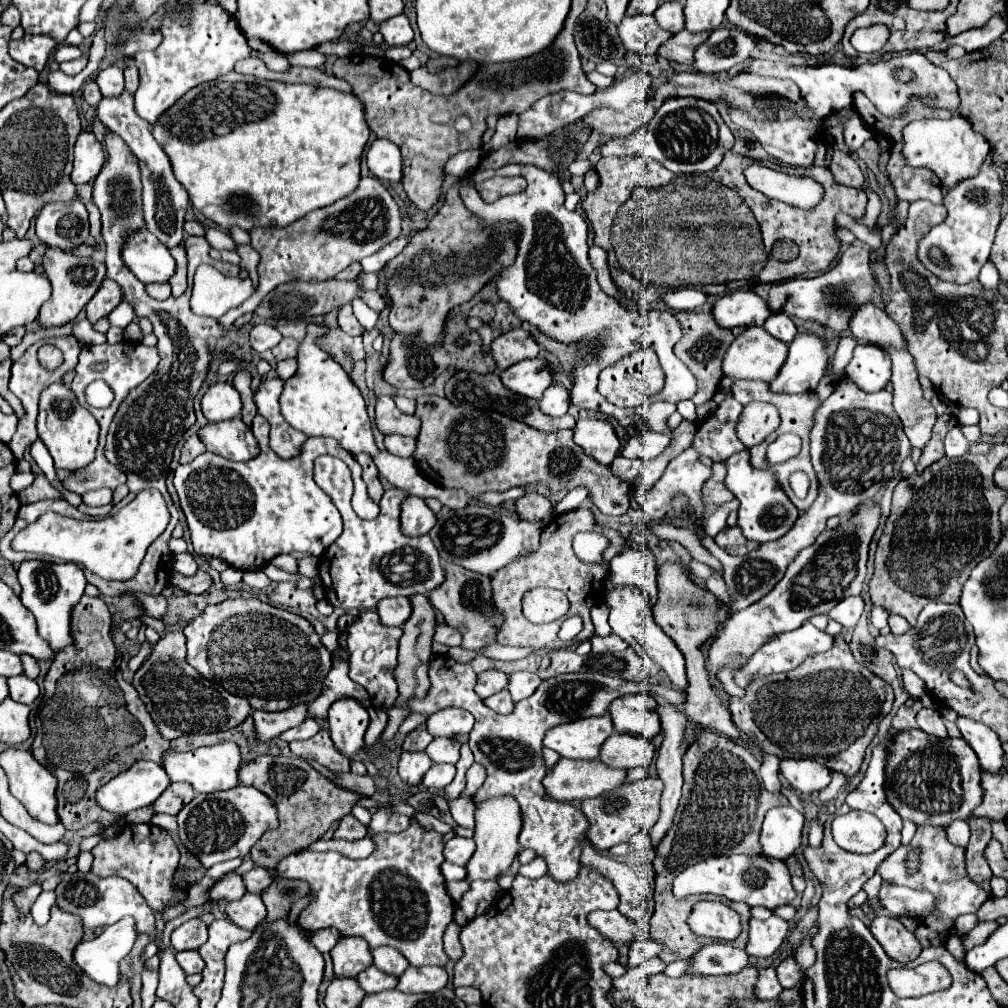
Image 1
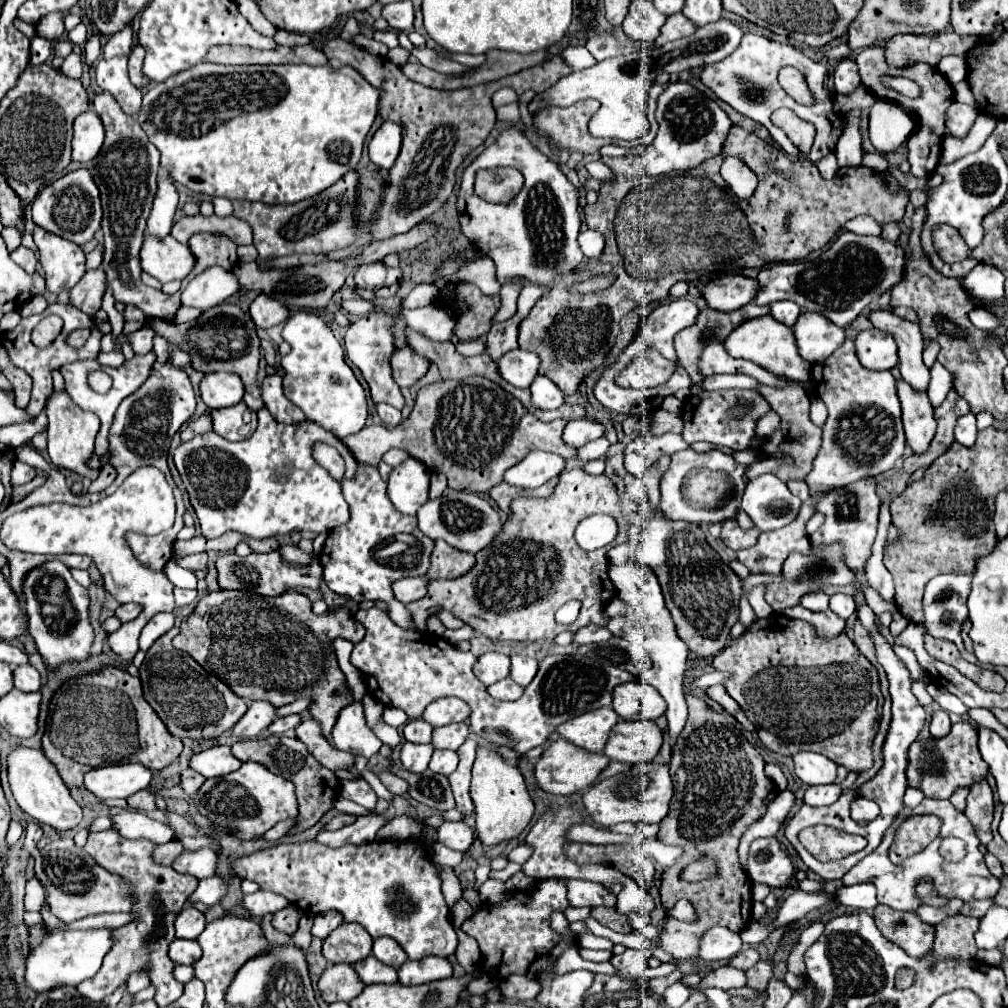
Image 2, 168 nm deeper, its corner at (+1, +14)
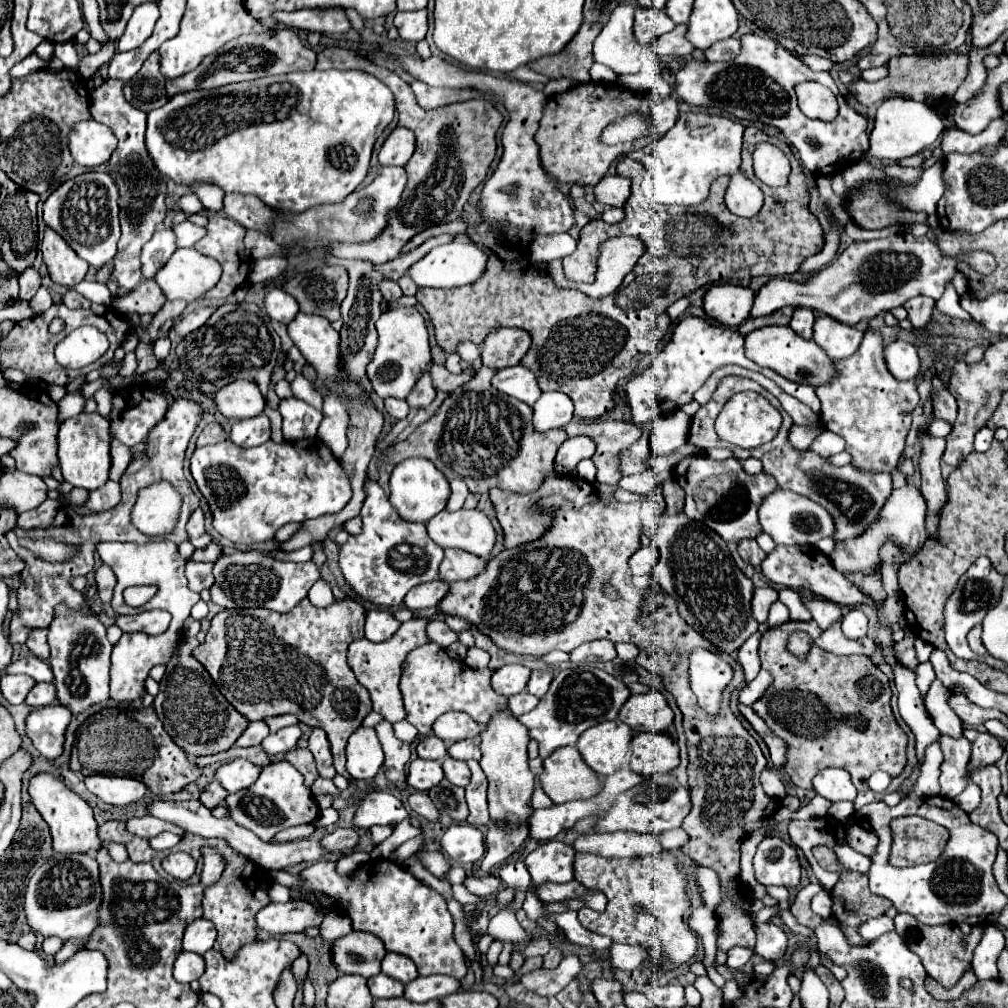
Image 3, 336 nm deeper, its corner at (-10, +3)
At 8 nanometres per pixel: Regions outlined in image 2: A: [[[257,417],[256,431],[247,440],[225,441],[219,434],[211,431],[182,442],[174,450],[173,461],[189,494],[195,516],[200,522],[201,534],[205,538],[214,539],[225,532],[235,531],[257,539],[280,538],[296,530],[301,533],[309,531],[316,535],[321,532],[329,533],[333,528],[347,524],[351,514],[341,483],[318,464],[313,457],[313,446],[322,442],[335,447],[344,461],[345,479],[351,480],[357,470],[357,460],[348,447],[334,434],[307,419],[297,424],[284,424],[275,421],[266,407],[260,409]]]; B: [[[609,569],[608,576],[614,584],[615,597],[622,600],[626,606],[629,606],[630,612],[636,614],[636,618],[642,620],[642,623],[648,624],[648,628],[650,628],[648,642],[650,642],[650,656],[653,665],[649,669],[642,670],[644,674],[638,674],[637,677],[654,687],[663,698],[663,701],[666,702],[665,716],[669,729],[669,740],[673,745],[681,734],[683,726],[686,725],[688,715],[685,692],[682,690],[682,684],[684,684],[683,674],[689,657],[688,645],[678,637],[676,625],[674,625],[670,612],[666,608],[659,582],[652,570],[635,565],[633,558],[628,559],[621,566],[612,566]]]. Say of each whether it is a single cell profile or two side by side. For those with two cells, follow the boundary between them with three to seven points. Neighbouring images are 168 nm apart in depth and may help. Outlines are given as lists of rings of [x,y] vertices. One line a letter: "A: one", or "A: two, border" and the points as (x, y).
A: one
B: one

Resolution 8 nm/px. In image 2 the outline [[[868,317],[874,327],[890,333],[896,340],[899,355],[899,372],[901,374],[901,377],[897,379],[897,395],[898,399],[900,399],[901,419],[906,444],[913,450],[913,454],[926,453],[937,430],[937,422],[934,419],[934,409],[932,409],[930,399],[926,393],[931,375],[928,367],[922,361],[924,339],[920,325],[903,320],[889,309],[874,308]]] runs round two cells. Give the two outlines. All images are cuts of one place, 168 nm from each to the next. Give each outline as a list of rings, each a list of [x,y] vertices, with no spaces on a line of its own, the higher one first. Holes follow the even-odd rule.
[[[874,308],[868,317],[874,327],[890,333],[896,340],[901,380],[918,393],[925,393],[931,375],[922,361],[924,339],[920,325],[903,320],[889,309]]]
[[[901,378],[897,379],[897,395],[906,444],[913,450],[913,454],[926,453],[937,430],[930,399],[926,392],[918,393]]]

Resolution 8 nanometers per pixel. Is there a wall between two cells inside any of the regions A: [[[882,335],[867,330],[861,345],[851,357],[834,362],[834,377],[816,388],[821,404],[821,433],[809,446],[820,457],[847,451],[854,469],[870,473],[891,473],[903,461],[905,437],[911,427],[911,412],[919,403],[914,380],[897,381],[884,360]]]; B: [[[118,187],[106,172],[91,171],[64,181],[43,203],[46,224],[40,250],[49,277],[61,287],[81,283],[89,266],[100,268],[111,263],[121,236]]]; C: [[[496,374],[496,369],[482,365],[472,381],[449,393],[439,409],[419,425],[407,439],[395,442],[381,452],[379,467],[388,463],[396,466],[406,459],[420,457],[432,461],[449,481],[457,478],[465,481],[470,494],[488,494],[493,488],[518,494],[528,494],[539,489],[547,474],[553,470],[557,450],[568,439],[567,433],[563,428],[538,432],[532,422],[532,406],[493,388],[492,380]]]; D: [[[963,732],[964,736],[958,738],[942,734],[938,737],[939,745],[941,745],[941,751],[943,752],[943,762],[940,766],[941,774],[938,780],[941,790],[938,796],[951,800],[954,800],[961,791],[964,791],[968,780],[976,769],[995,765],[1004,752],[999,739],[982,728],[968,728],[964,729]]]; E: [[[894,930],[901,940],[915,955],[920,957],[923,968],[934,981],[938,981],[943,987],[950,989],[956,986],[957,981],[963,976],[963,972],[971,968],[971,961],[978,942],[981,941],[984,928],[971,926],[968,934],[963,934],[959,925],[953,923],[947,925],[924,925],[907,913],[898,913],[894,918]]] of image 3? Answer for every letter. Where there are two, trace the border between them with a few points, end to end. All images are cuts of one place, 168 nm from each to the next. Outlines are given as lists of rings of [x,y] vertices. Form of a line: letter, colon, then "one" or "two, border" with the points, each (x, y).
A: two, border (822, 428), (837, 434), (844, 441), (844, 450)
B: two, border (46, 226), (51, 227), (90, 265)
C: one
D: two, border (964, 735), (971, 748), (967, 761), (967, 776), (969, 778)
E: one

